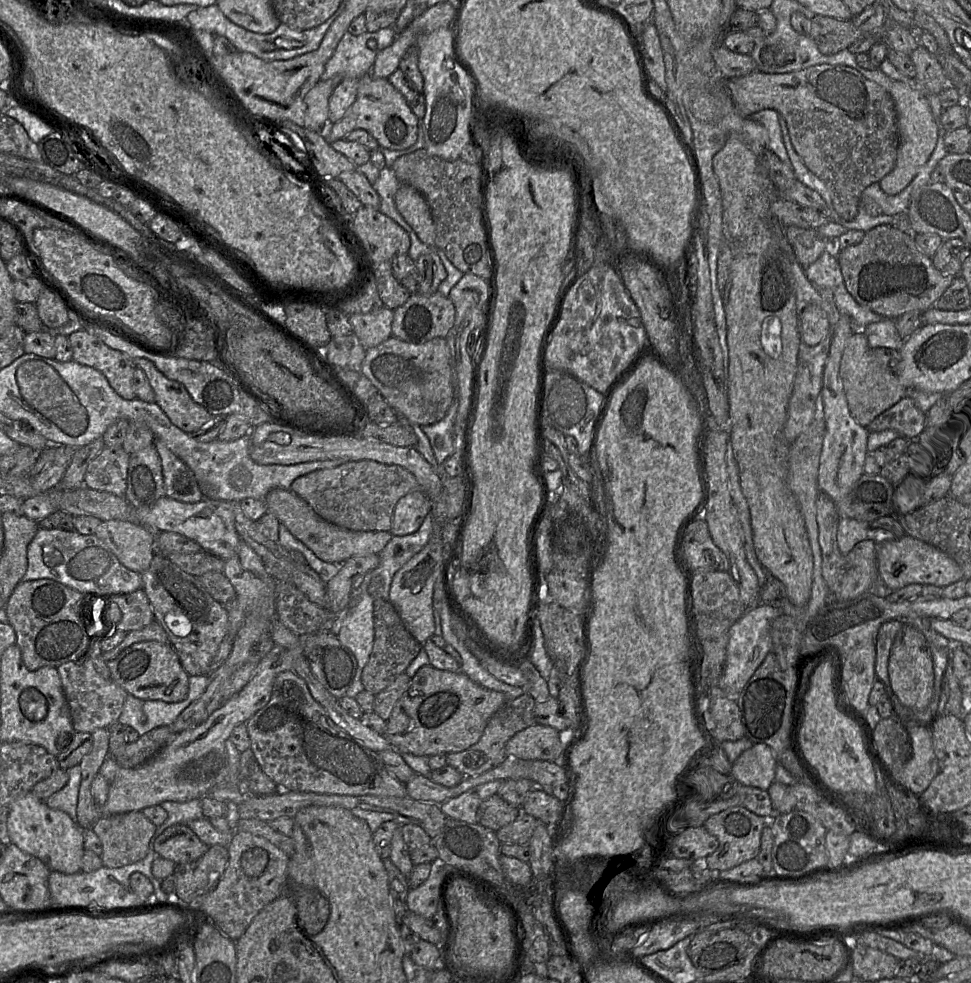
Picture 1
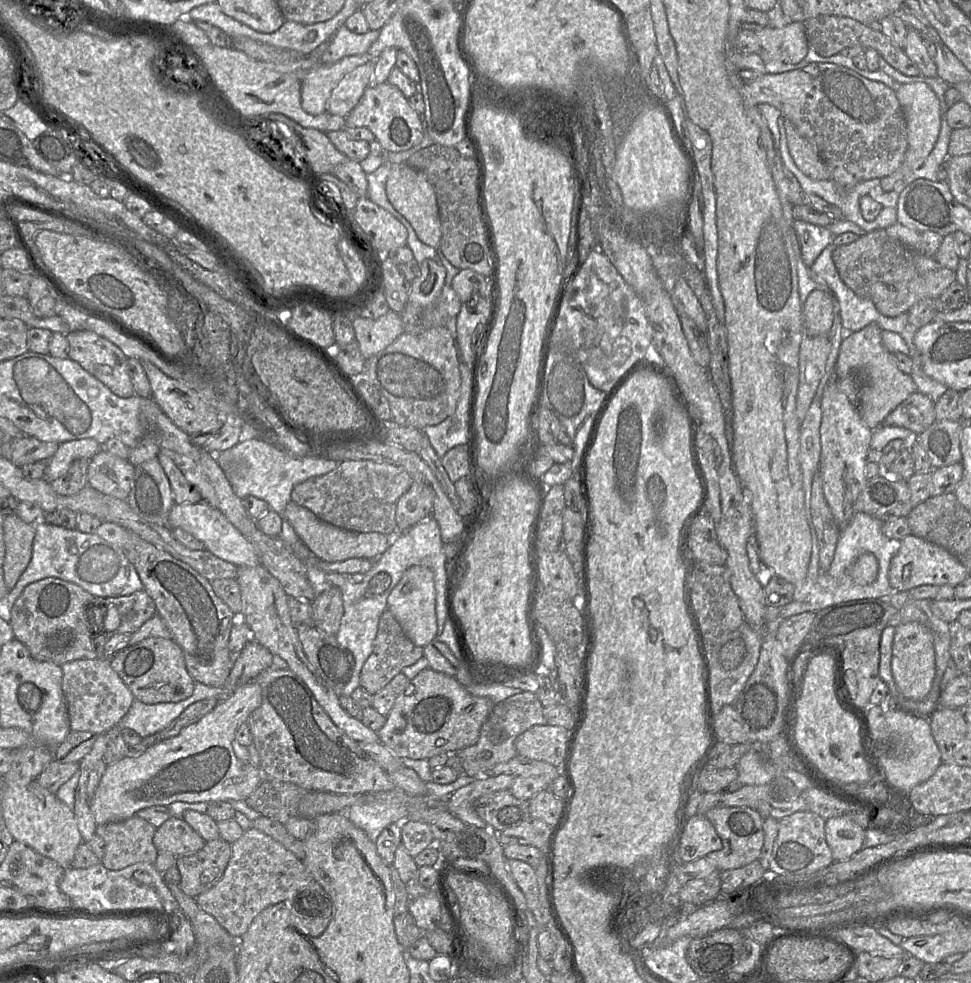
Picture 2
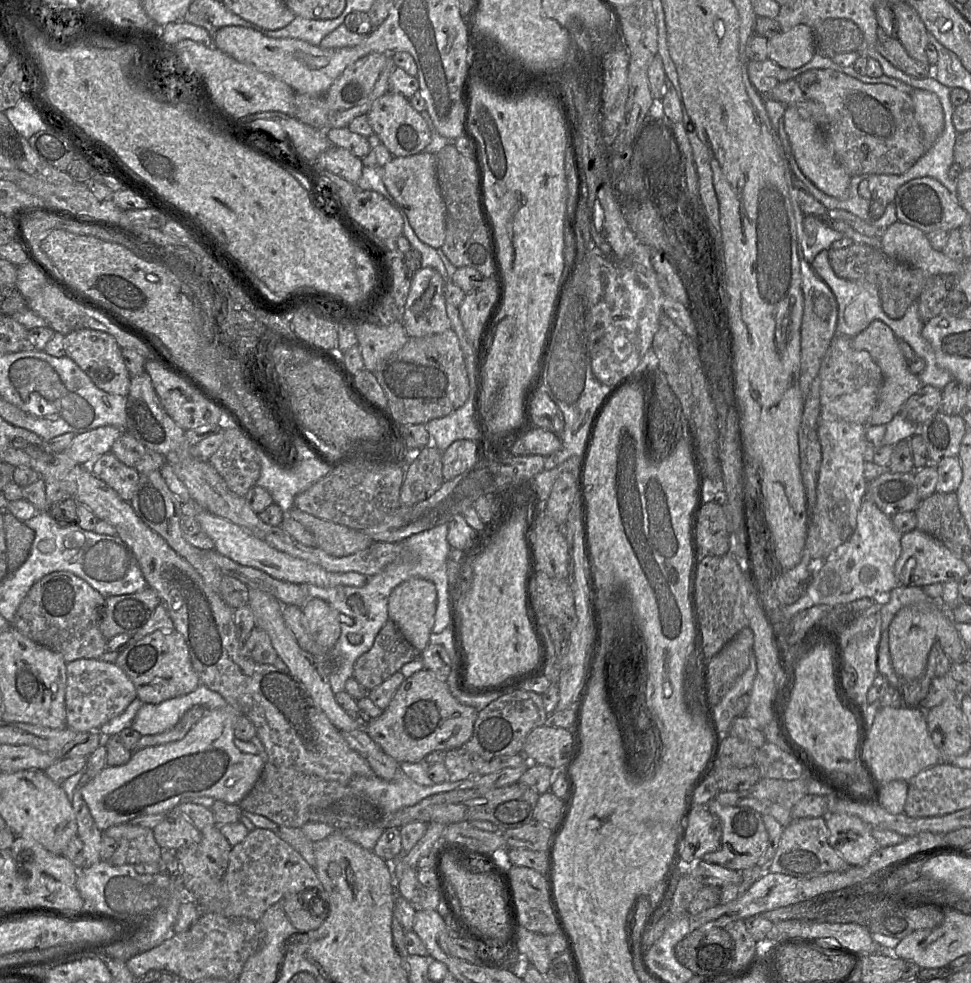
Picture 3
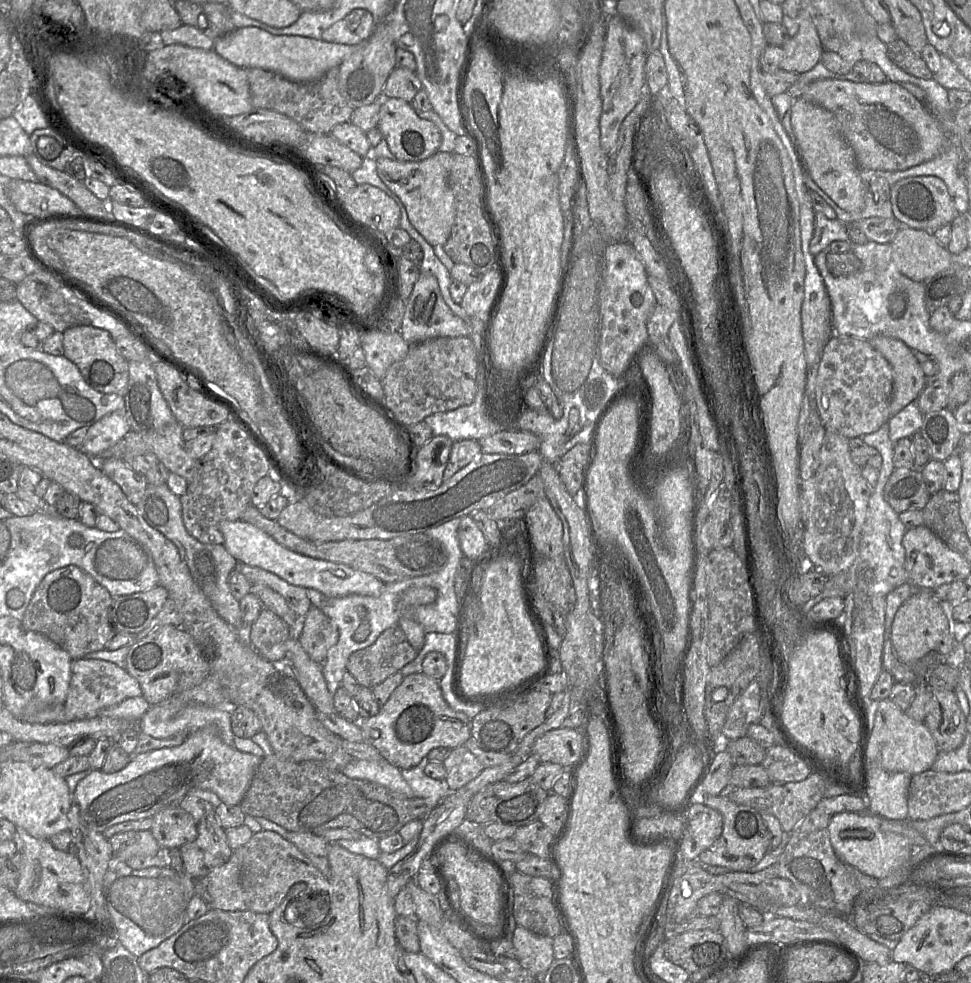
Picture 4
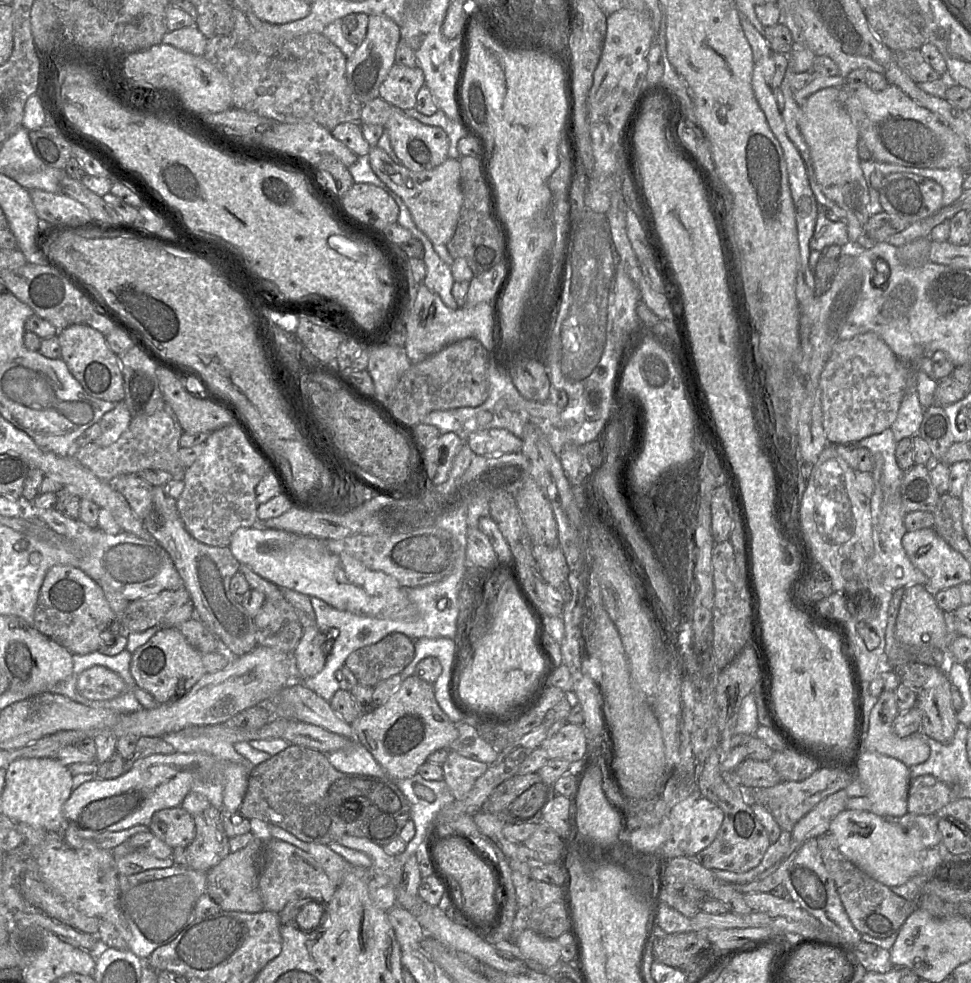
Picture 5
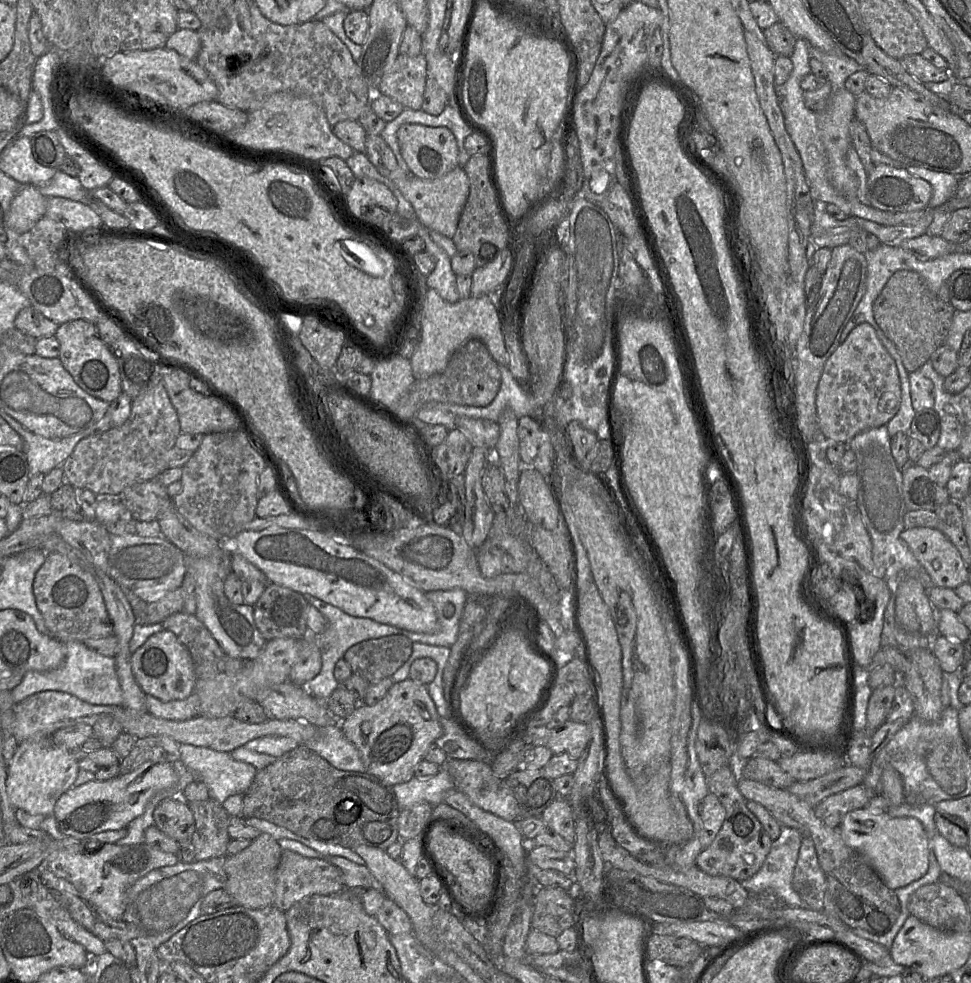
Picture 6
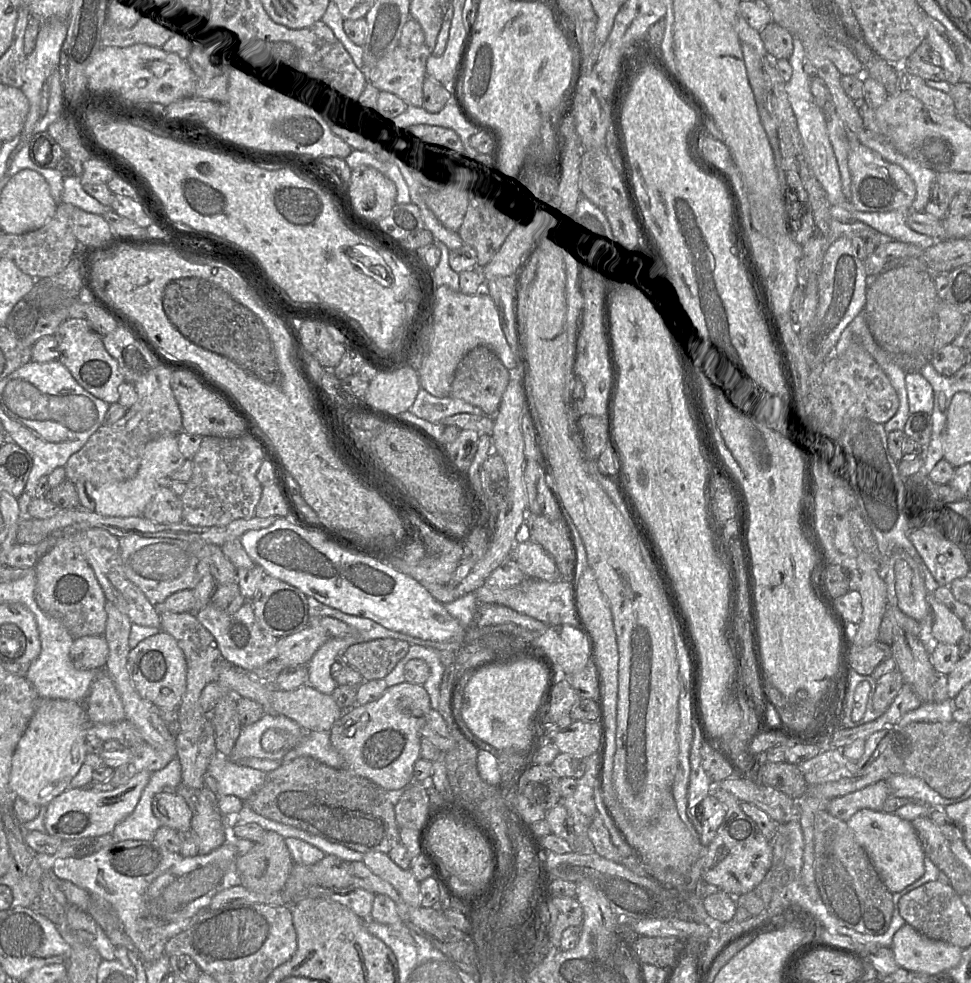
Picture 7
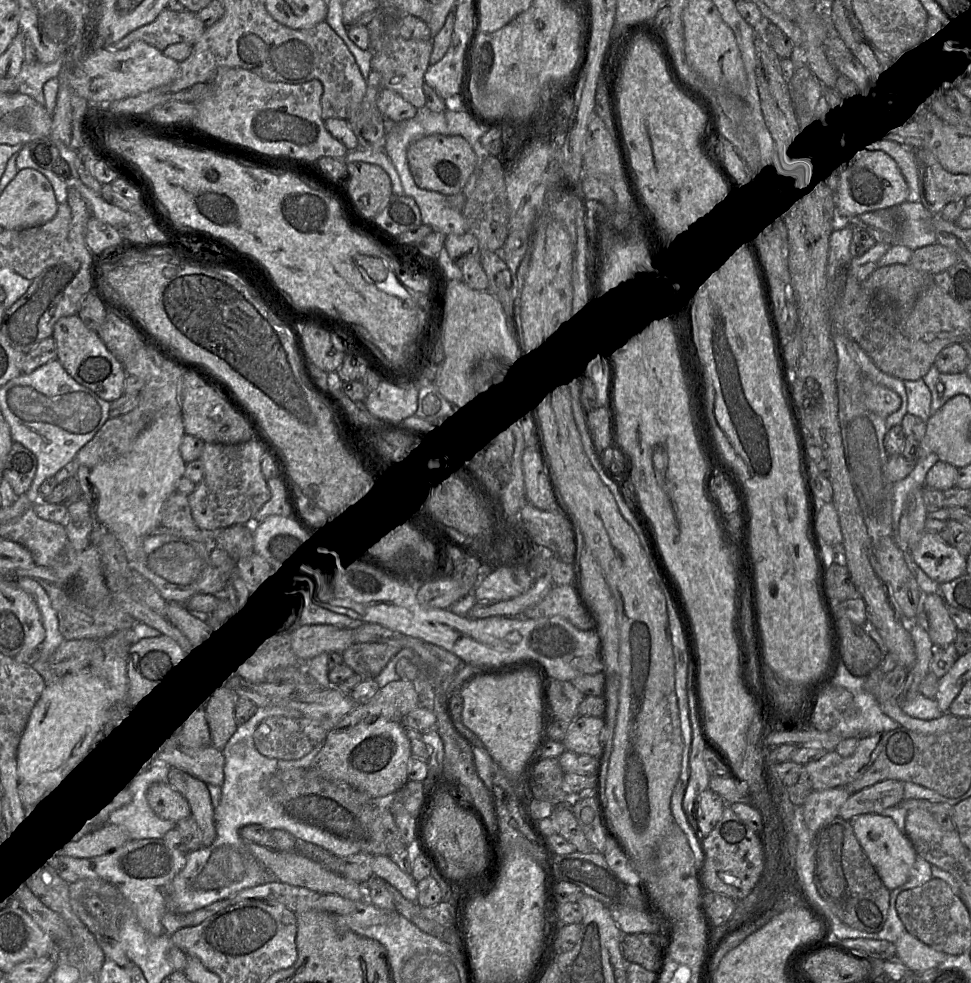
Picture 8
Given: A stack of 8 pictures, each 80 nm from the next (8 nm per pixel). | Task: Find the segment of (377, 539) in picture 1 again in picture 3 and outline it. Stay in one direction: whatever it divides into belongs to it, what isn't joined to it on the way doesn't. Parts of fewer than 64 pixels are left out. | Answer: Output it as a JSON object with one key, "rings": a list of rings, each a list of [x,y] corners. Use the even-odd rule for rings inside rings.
{"rings":[[[295,506],[288,513],[315,536],[317,547],[331,556],[348,556],[368,548],[374,542],[363,531],[315,517]]]}

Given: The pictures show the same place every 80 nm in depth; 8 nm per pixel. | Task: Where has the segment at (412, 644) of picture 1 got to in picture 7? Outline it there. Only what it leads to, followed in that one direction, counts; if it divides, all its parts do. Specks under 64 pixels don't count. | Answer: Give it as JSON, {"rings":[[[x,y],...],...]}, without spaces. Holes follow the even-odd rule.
{"rings":[[[380,638],[367,642],[357,643],[347,648],[343,657],[347,664],[357,670],[364,681],[384,679],[397,665],[397,663],[406,656],[410,644],[406,641],[393,638]]]}

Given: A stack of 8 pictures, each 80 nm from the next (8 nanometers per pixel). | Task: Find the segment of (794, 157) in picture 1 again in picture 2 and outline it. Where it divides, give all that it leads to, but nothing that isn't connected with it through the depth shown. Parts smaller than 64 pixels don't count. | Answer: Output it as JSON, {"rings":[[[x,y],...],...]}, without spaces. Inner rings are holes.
{"rings":[[[780,116],[778,125],[780,129],[779,154],[787,168],[796,176],[802,189],[806,193],[812,193],[820,196],[828,203],[838,206],[843,212],[843,218],[846,220],[856,217],[861,213],[860,199],[868,195],[869,187],[861,187],[861,183],[852,188],[837,186],[832,180],[816,180],[803,173],[790,154],[785,129],[786,118]]]}

